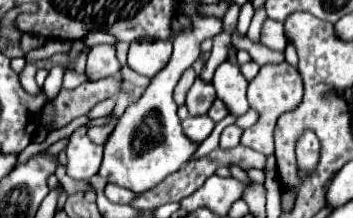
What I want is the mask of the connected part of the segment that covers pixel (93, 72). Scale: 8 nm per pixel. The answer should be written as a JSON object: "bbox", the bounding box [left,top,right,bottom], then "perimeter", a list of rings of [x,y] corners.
{"bbox":[87,45,119,83],"perimeter":[[[95,45],[91,47],[89,51],[89,59],[87,59],[87,79],[93,83],[93,81],[99,81],[99,79],[105,79],[105,77],[111,77],[111,75],[117,75],[119,71],[119,61],[115,57],[115,47],[113,45]]]}

